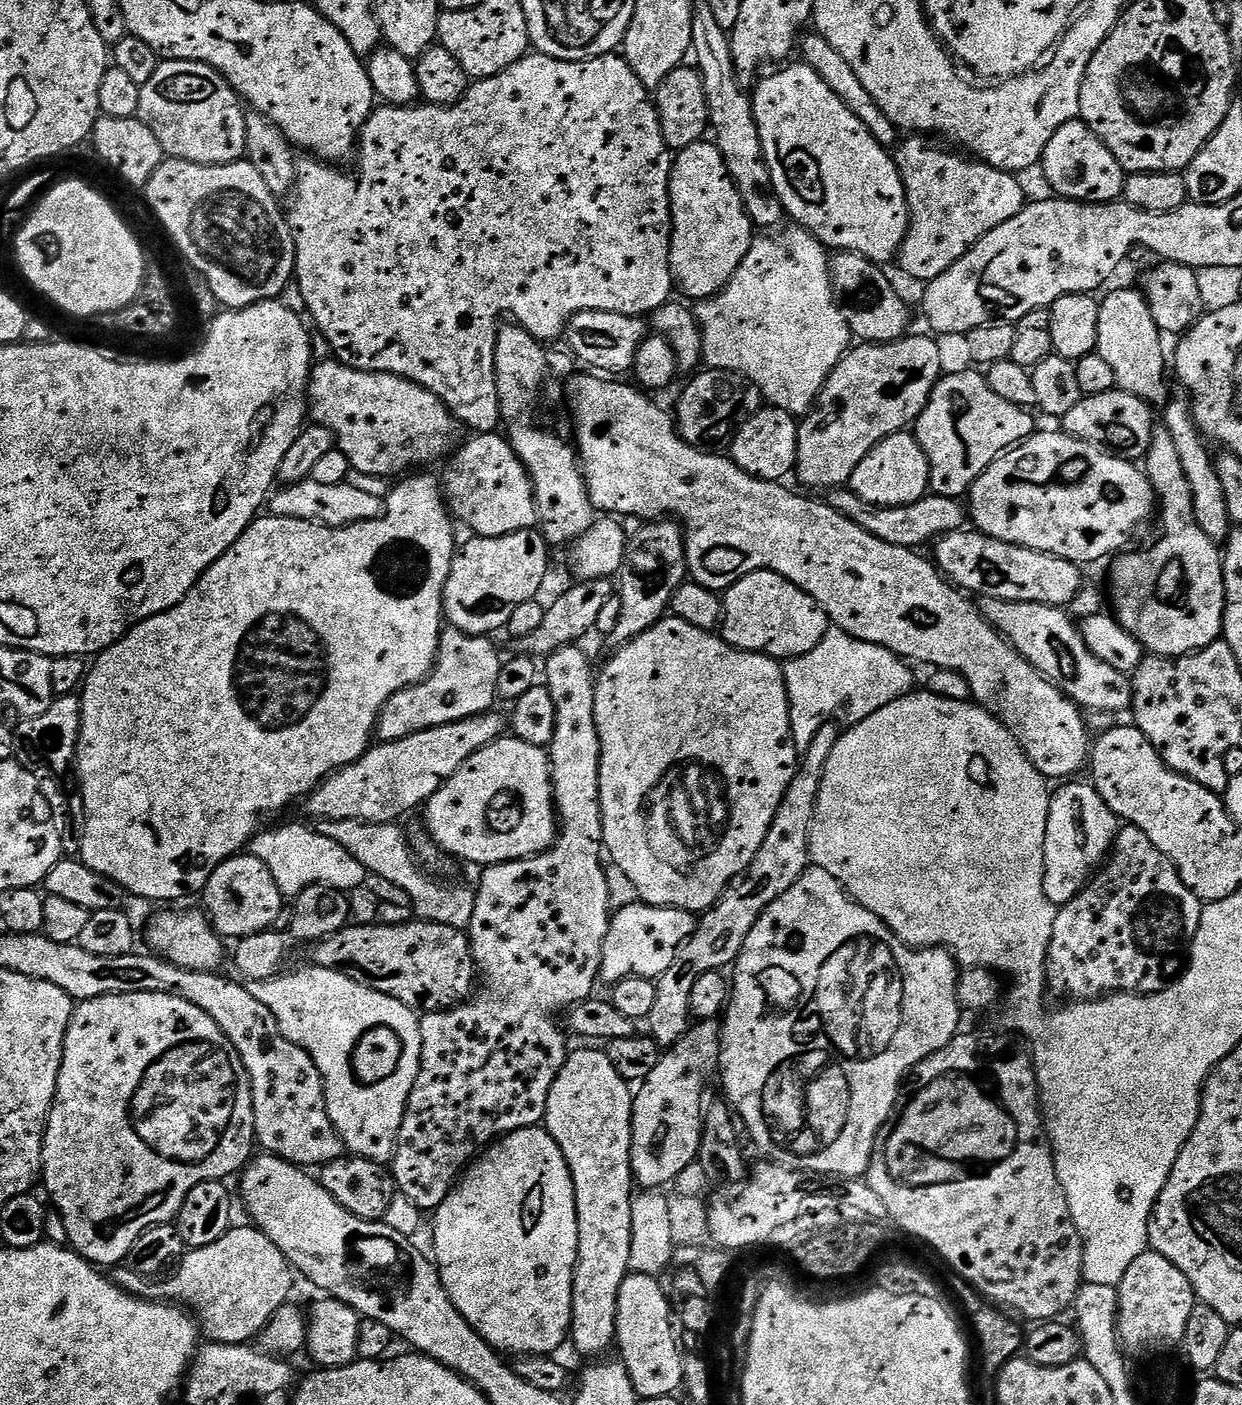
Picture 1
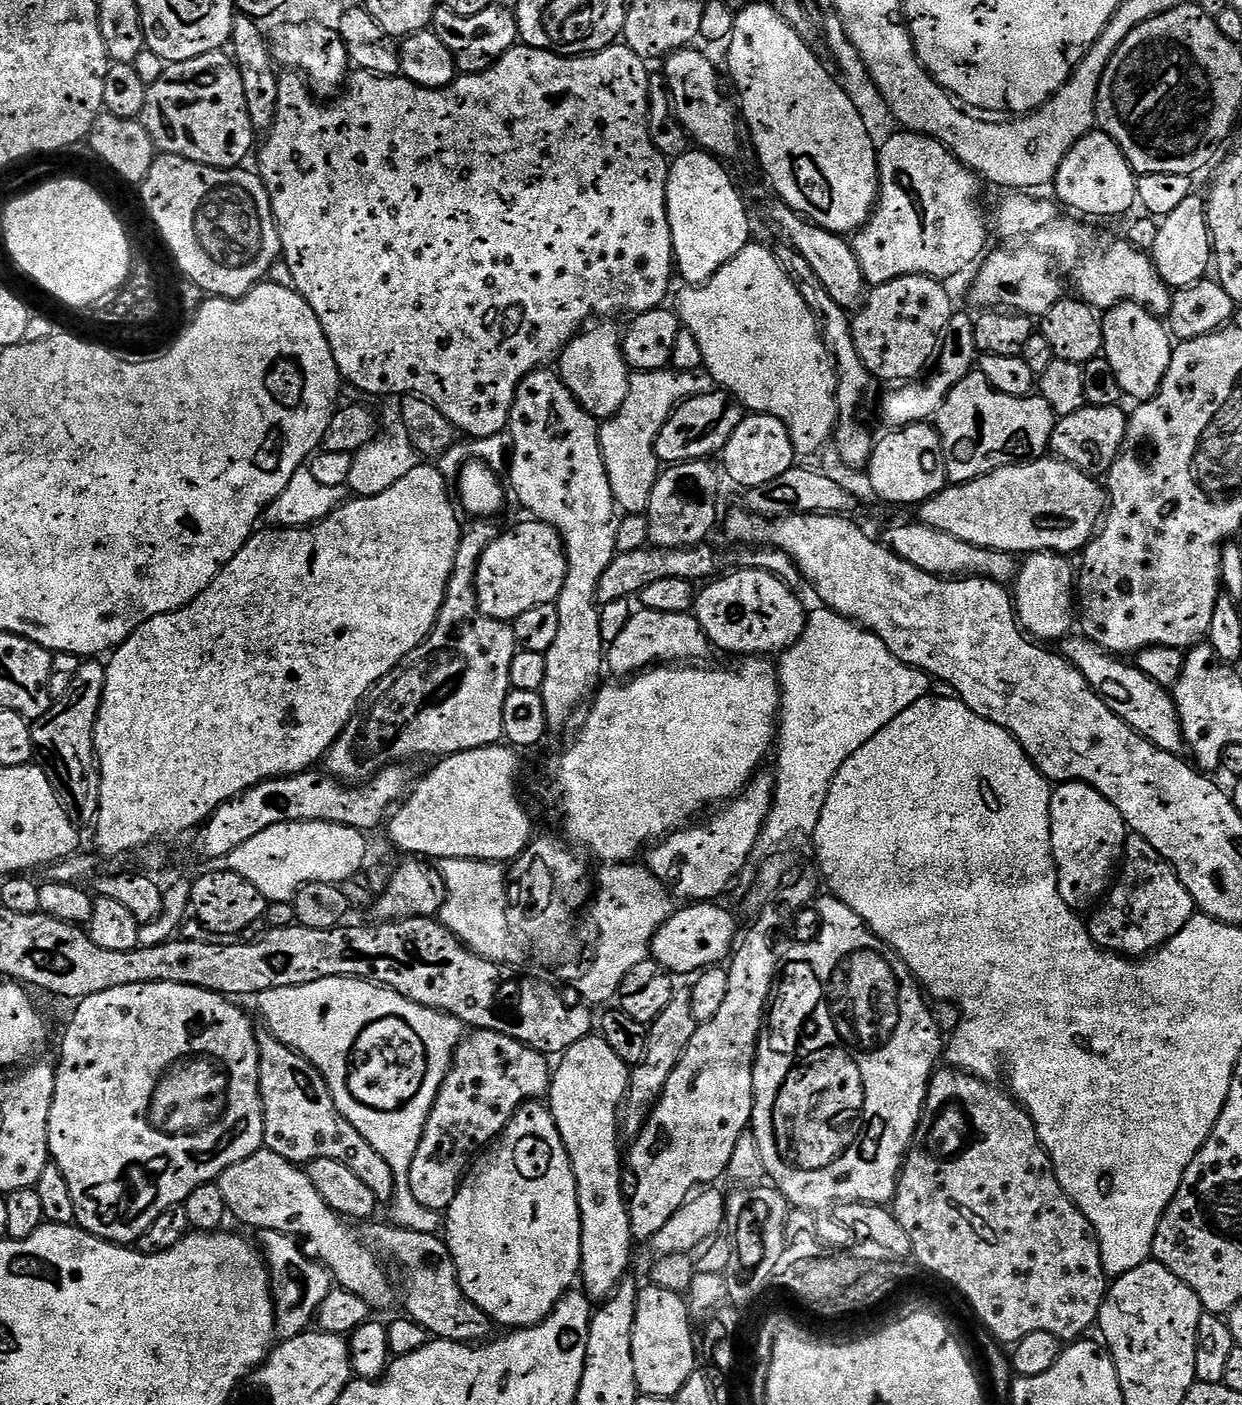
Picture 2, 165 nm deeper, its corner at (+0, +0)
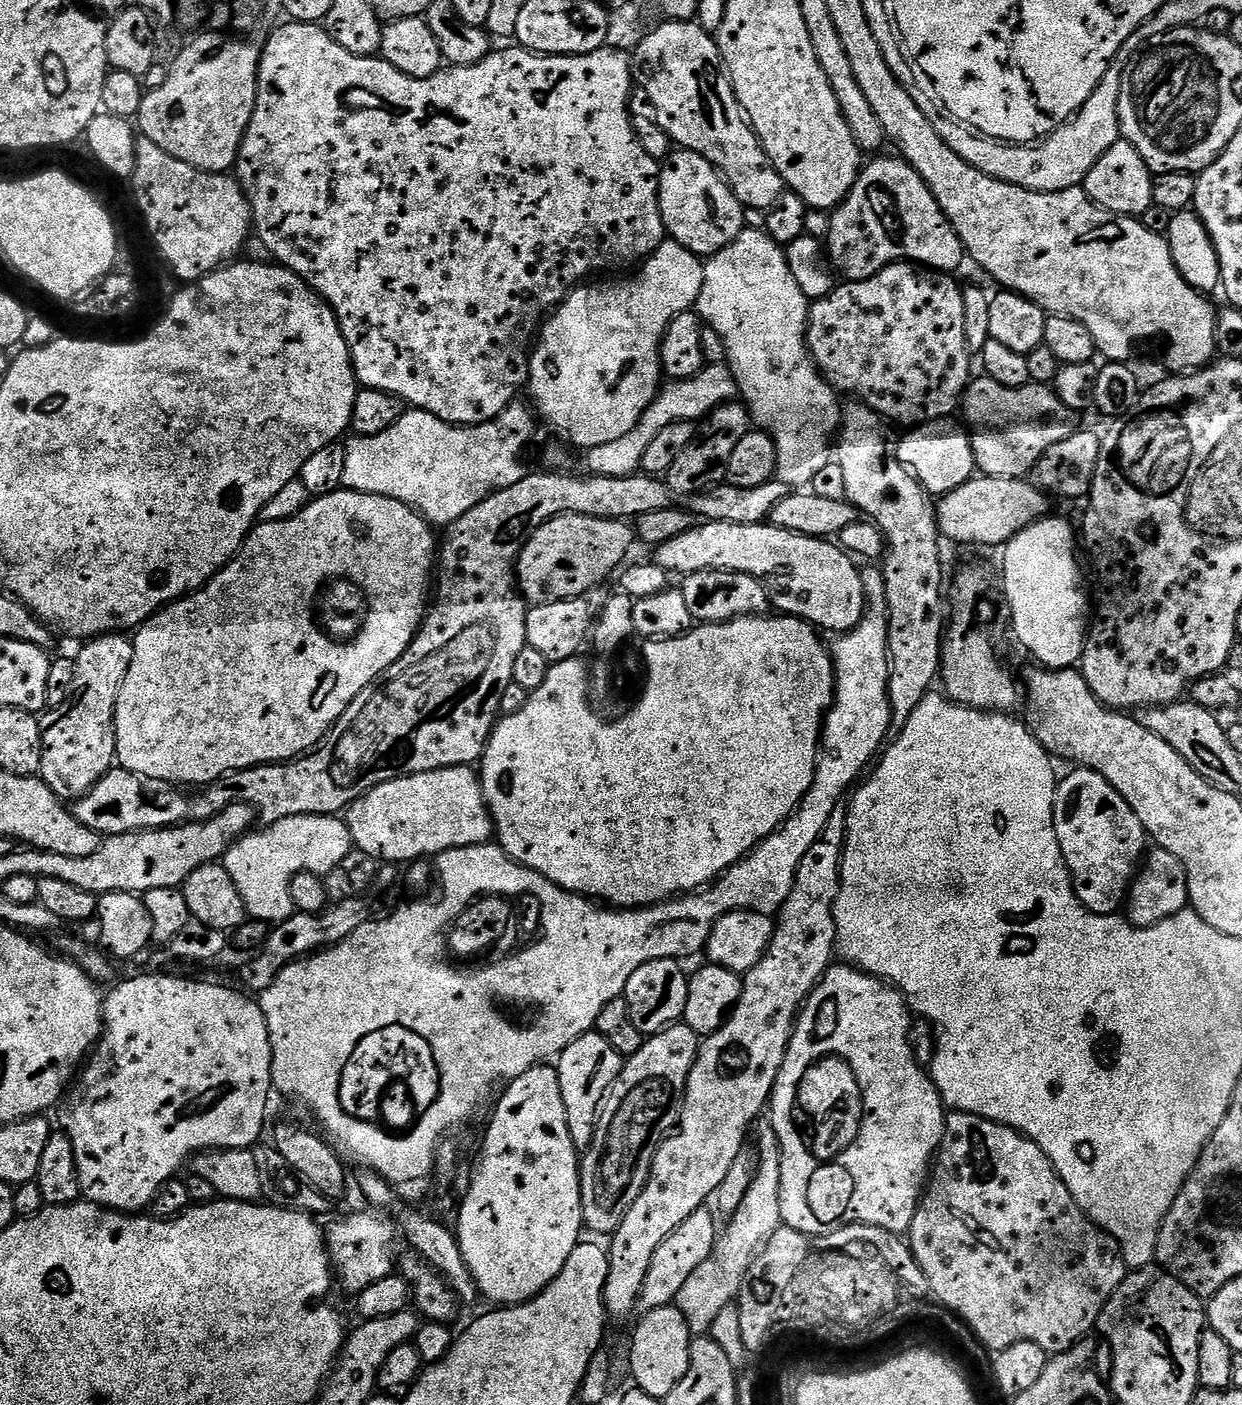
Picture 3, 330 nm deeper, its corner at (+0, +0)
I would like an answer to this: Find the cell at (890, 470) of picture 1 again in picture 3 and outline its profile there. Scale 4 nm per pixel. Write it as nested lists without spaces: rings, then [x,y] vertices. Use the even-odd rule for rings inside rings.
[[[928,426],[923,430],[908,430],[900,440],[900,445],[895,445],[894,459],[912,473],[912,477],[924,487],[929,497],[939,498],[948,492],[952,492],[958,486],[962,486],[967,480],[973,479],[977,471],[976,459],[972,453],[972,442],[967,435],[960,432],[939,432],[939,427]]]

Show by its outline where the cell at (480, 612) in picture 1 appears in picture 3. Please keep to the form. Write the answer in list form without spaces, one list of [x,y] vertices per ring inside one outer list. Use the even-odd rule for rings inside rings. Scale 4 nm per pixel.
[[[575,514],[555,516],[536,529],[521,547],[516,561],[519,591],[529,605],[587,597],[612,571],[615,573],[625,563],[624,555],[631,550],[632,540],[634,544],[633,525],[623,520],[599,520],[596,516]]]

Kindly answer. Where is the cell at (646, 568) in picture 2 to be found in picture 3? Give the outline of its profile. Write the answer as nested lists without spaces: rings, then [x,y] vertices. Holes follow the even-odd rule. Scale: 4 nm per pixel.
[[[704,522],[699,526],[688,528],[678,538],[659,545],[655,549],[655,563],[670,574],[680,572],[681,577],[695,572],[741,572],[762,578],[764,591],[783,615],[797,616],[821,633],[843,634],[862,622],[866,607],[865,577],[856,569],[857,561],[835,543],[819,536],[803,536],[775,528],[771,522]]]

